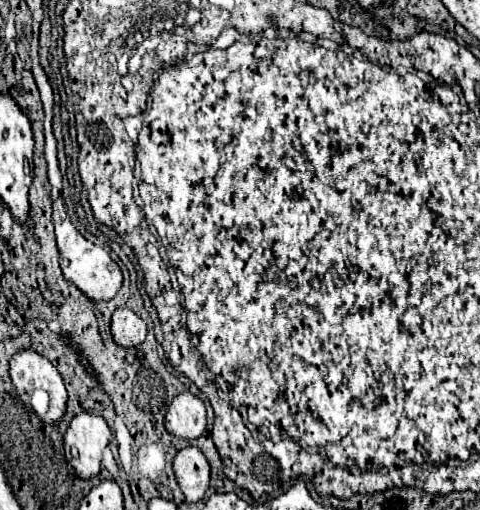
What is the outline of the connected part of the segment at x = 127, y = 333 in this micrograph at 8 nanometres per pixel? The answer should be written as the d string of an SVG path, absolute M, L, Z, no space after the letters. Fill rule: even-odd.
M119 308L113 312L111 318L111 334L119 346L133 348L145 340L147 326L141 320L141 316L137 316L133 310Z

